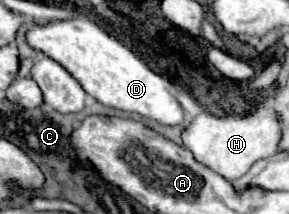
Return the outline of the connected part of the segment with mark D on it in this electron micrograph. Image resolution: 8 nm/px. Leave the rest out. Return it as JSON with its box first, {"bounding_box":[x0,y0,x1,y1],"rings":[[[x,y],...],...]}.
{"bounding_box":[27,16,183,126],"rings":[[[79,16],[65,22],[33,26],[27,32],[27,42],[67,68],[81,82],[85,92],[103,106],[135,112],[163,126],[179,126],[183,122],[183,108],[173,92],[173,82],[163,74],[155,74],[131,48],[107,34],[93,20]]]}

